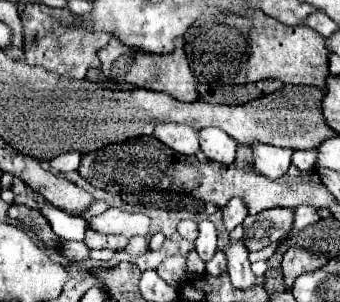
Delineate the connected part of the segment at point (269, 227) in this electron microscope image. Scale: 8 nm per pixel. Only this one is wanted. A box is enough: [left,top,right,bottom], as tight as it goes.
[244,208,294,250]

